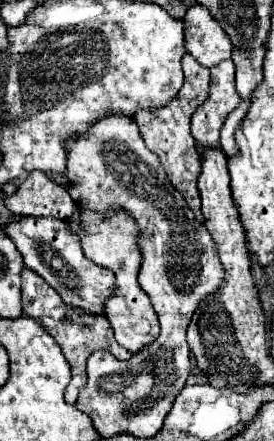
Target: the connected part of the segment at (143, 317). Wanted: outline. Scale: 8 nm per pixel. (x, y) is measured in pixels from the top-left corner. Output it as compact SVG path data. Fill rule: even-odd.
M78 207L74 217L68 221L70 229L80 237L84 255L94 261L96 265L108 267L116 275L116 291L110 301L106 301L106 319L110 321L116 341L126 347L130 353L138 353L144 347L148 347L160 333L158 317L150 305L150 299L138 285L138 269L142 261L142 253L138 249L138 229L134 225L134 219L124 213L122 209L110 209L110 213L102 219L102 215Z

